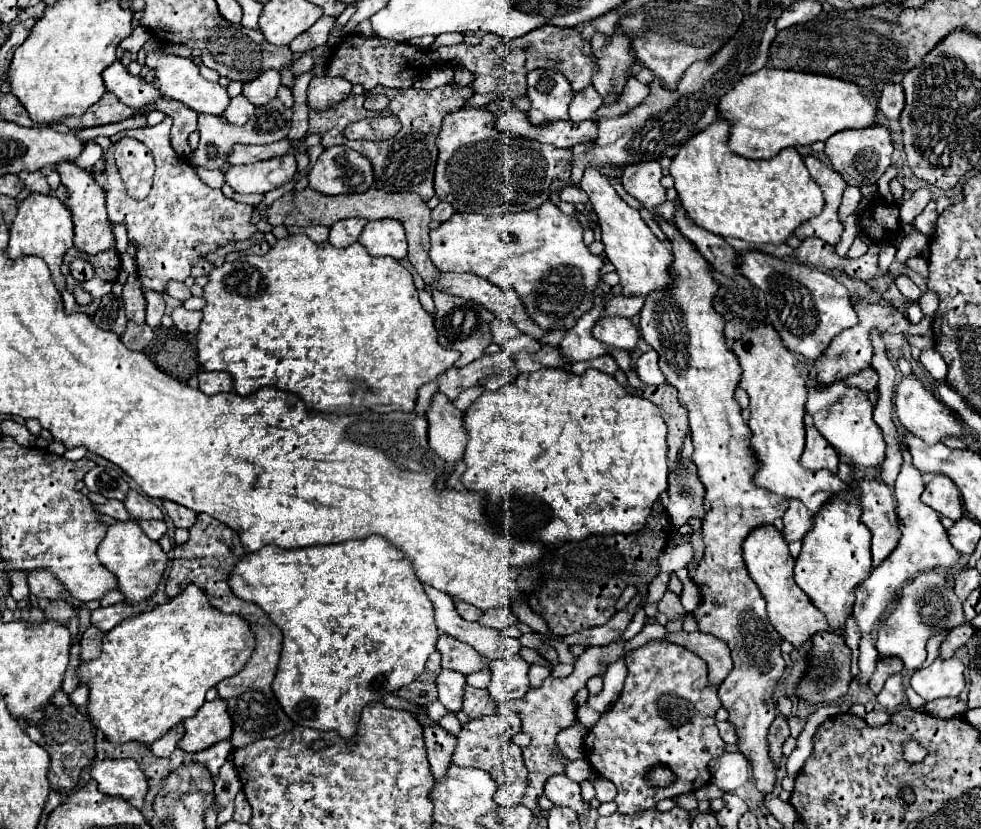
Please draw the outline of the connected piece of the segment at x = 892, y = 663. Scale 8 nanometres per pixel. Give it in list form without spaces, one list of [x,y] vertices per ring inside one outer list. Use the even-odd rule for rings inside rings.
[[[880,659],[876,665],[876,675],[872,675],[872,683],[868,685],[872,689],[874,695],[878,695],[884,687],[884,683],[892,677],[902,673],[904,663],[900,663],[900,659]]]

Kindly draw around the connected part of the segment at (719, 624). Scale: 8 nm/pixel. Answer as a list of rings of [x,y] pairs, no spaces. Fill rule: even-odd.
[[[660,163],[628,165],[624,167],[620,179],[624,189],[654,215],[654,221],[672,241],[672,283],[666,289],[654,289],[648,293],[640,311],[640,329],[644,341],[660,355],[660,369],[666,381],[678,389],[680,405],[688,409],[694,443],[692,459],[706,489],[706,515],[702,523],[704,555],[698,565],[688,565],[690,577],[700,589],[700,603],[694,609],[694,615],[700,631],[712,633],[714,637],[726,641],[732,649],[734,667],[720,685],[718,695],[722,705],[730,711],[728,719],[738,729],[738,745],[752,763],[756,787],[768,793],[776,783],[776,769],[768,759],[766,733],[776,717],[772,693],[784,671],[784,661],[780,653],[780,635],[766,617],[766,601],[746,571],[742,559],[742,541],[756,525],[772,523],[774,519],[782,517],[788,501],[752,483],[752,471],[756,471],[756,459],[750,447],[752,433],[742,419],[740,405],[734,399],[734,391],[740,381],[740,365],[738,357],[726,345],[724,319],[712,307],[720,283],[714,279],[712,265],[700,255],[690,239],[686,239],[674,227],[674,223],[668,223],[656,211],[656,207],[666,201],[666,189],[660,183]]]

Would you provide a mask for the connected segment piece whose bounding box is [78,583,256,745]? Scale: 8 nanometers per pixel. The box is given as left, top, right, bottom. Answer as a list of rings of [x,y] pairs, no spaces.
[[[190,583],[180,595],[168,599],[164,605],[156,605],[150,611],[128,617],[104,635],[102,653],[98,659],[82,663],[78,667],[80,681],[88,681],[88,713],[96,727],[114,743],[140,741],[154,743],[156,737],[164,735],[186,717],[196,715],[204,703],[204,693],[218,685],[222,679],[242,671],[256,647],[250,623],[238,613],[222,613],[212,607],[204,589]]]

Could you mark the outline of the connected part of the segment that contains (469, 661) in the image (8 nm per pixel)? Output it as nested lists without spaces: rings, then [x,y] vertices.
[[[442,635],[436,641],[436,649],[442,653],[442,667],[444,669],[452,669],[462,675],[470,675],[470,673],[486,671],[490,667],[488,657],[480,655],[474,647],[462,643],[450,635]]]

